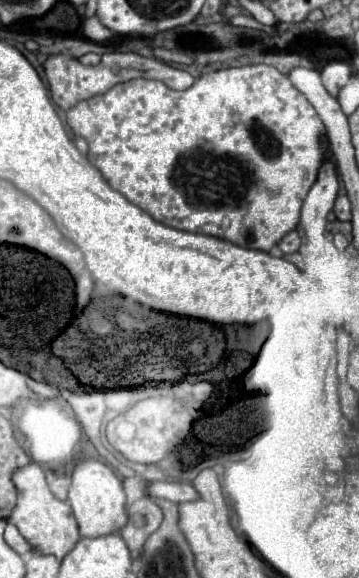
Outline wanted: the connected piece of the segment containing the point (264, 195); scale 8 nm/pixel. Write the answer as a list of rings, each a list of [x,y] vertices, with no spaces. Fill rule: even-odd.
[[[254,64],[254,66],[242,66],[242,68],[224,68],[224,70],[202,74],[184,92],[172,90],[172,88],[168,88],[166,84],[162,84],[158,80],[134,78],[134,80],[128,80],[128,82],[116,84],[106,94],[100,94],[100,96],[78,102],[74,108],[68,110],[68,124],[70,124],[70,128],[74,130],[76,136],[86,138],[86,142],[90,146],[88,160],[90,160],[92,166],[96,166],[100,170],[104,180],[114,190],[124,194],[132,204],[146,210],[154,220],[158,220],[166,226],[174,226],[178,230],[210,234],[210,236],[216,236],[220,240],[228,240],[236,246],[250,248],[250,250],[262,250],[262,252],[268,252],[274,244],[280,242],[282,236],[286,236],[288,232],[292,232],[298,226],[302,202],[304,202],[308,190],[312,188],[312,184],[316,182],[322,162],[326,158],[330,158],[336,166],[334,156],[328,154],[330,144],[326,140],[326,128],[324,128],[322,120],[318,118],[314,106],[310,106],[310,102],[304,98],[304,94],[300,94],[294,88],[294,84],[288,80],[286,74],[282,74],[274,66],[266,66],[266,64]]]

